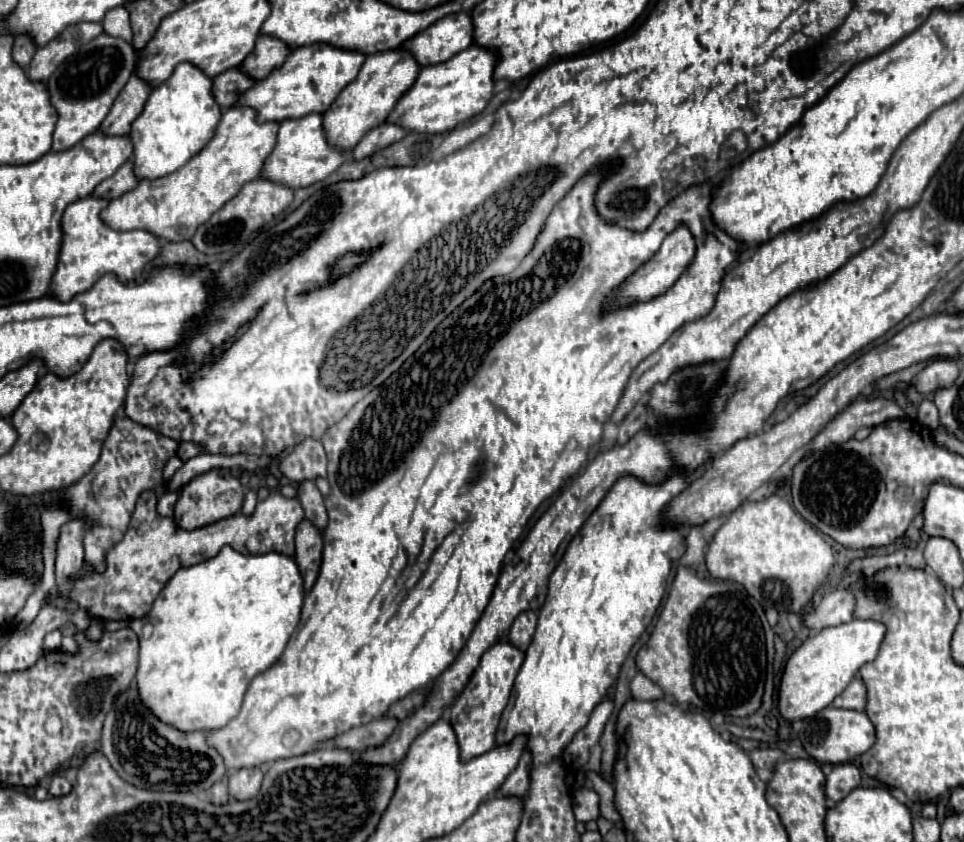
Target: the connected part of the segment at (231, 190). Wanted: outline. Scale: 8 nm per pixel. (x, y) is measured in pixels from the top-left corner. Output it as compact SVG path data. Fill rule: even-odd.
M248 106L246 108L228 108L228 110L224 110L218 124L216 124L214 136L210 138L210 142L196 156L192 156L174 174L156 178L156 180L140 180L134 190L110 200L108 206L102 210L102 222L106 222L106 226L110 226L112 230L136 230L136 228L140 228L140 230L146 230L146 232L154 234L156 238L166 238L168 242L190 240L194 236L194 230L202 222L208 222L208 218L216 210L220 210L230 198L234 198L234 194L238 194L238 190L246 182L252 182L254 178L260 176L264 160L276 144L276 132L278 132L276 122L260 124L256 120L256 112Z

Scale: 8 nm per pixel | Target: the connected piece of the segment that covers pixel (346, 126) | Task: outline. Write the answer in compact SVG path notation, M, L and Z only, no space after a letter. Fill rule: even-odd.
M386 50L370 54L362 64L362 70L358 72L358 78L350 82L350 86L346 86L330 104L330 108L322 114L322 128L328 144L340 152L352 150L368 130L380 126L388 118L398 98L414 84L418 72L418 62L412 58L412 54L404 50Z

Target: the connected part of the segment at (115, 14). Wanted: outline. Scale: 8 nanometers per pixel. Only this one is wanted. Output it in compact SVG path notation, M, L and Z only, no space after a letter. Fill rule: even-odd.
M120 6L108 10L106 16L104 16L104 20L102 20L104 32L110 34L110 36L120 36L126 42L132 42L132 28L130 28L128 16L130 16L128 10L120 8Z

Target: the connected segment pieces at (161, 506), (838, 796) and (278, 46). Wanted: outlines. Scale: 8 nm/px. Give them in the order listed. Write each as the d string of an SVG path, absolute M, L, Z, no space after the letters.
M166 492L158 500L158 514L160 516L172 516L172 508L178 500L178 492Z
M844 762L834 766L834 770L826 778L826 798L840 802L854 788L860 786L860 770L852 762Z
M258 36L254 50L244 58L244 62L238 66L248 78L262 80L270 74L270 70L282 66L286 56L290 54L288 46L272 36Z

